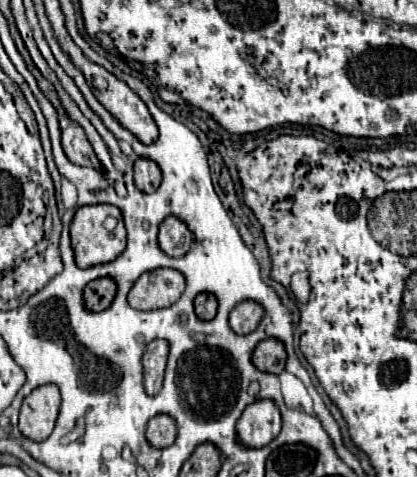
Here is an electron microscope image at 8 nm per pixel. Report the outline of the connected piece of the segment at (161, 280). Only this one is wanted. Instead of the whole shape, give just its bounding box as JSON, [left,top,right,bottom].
[129,268,185,310]

